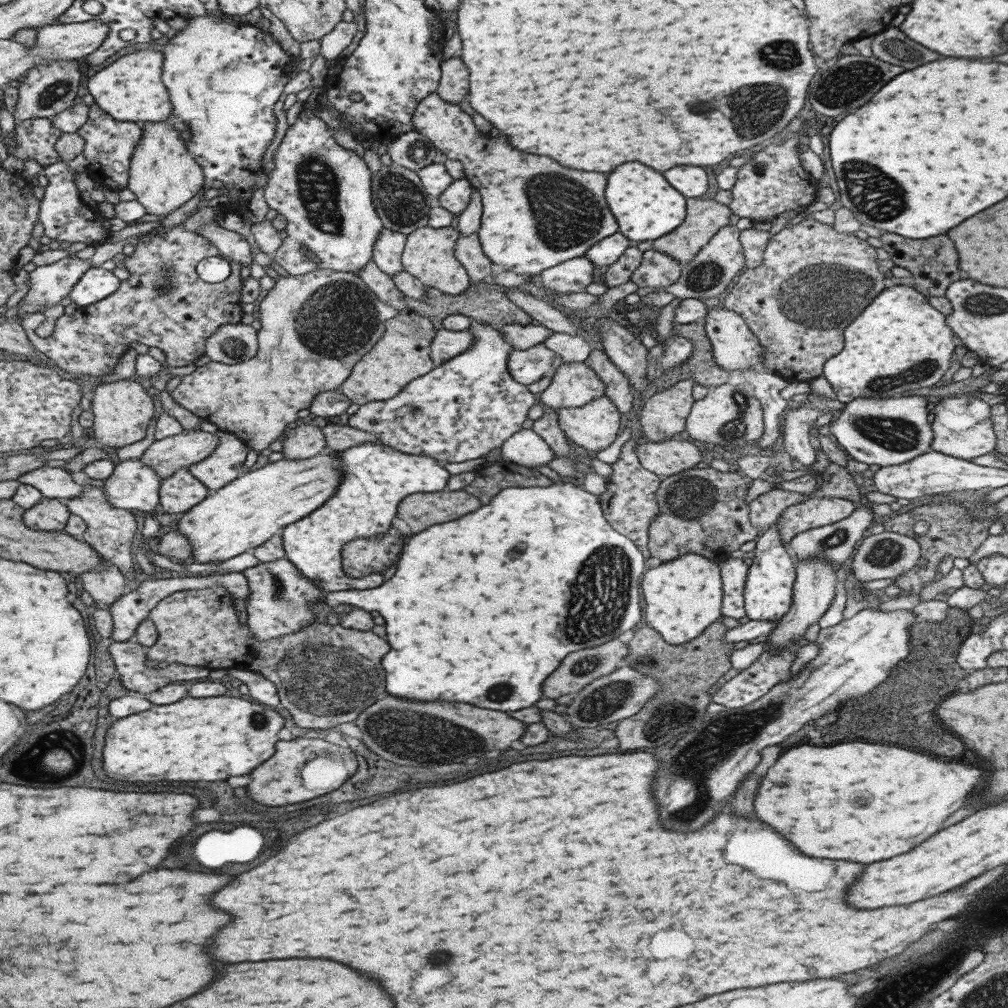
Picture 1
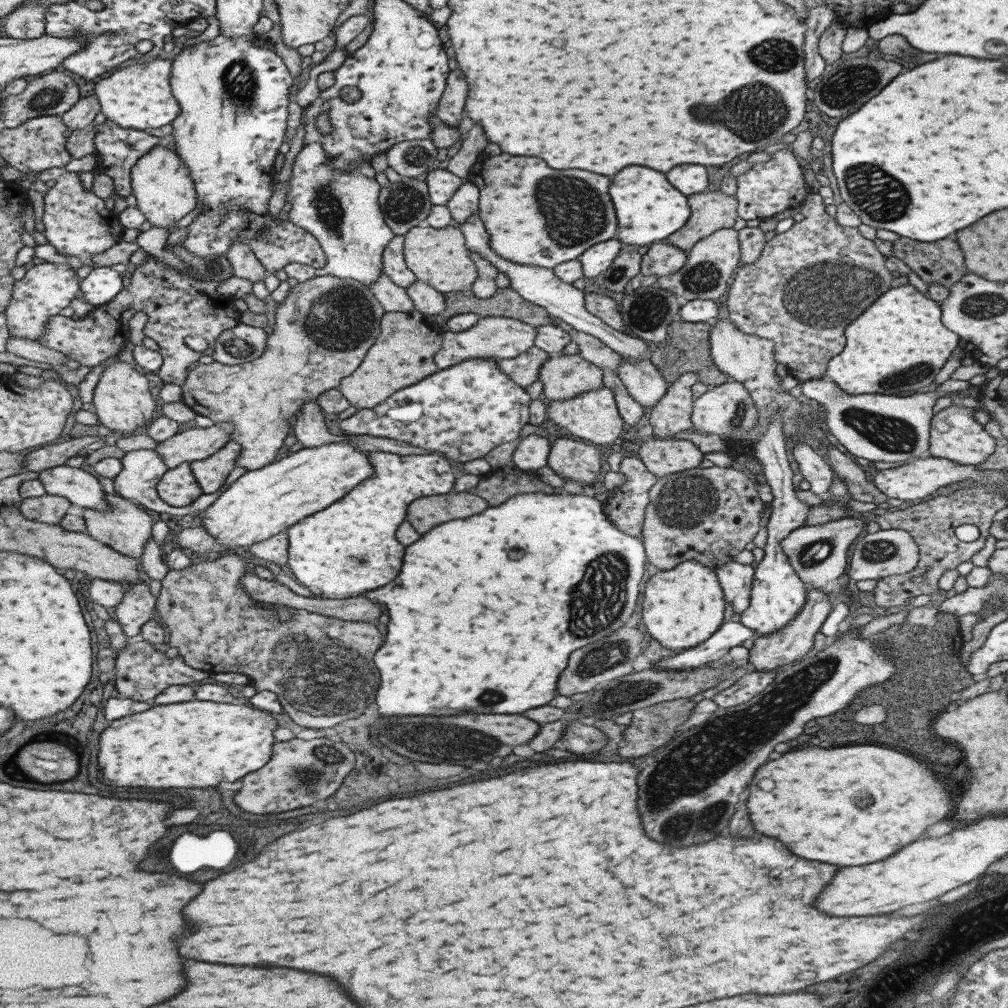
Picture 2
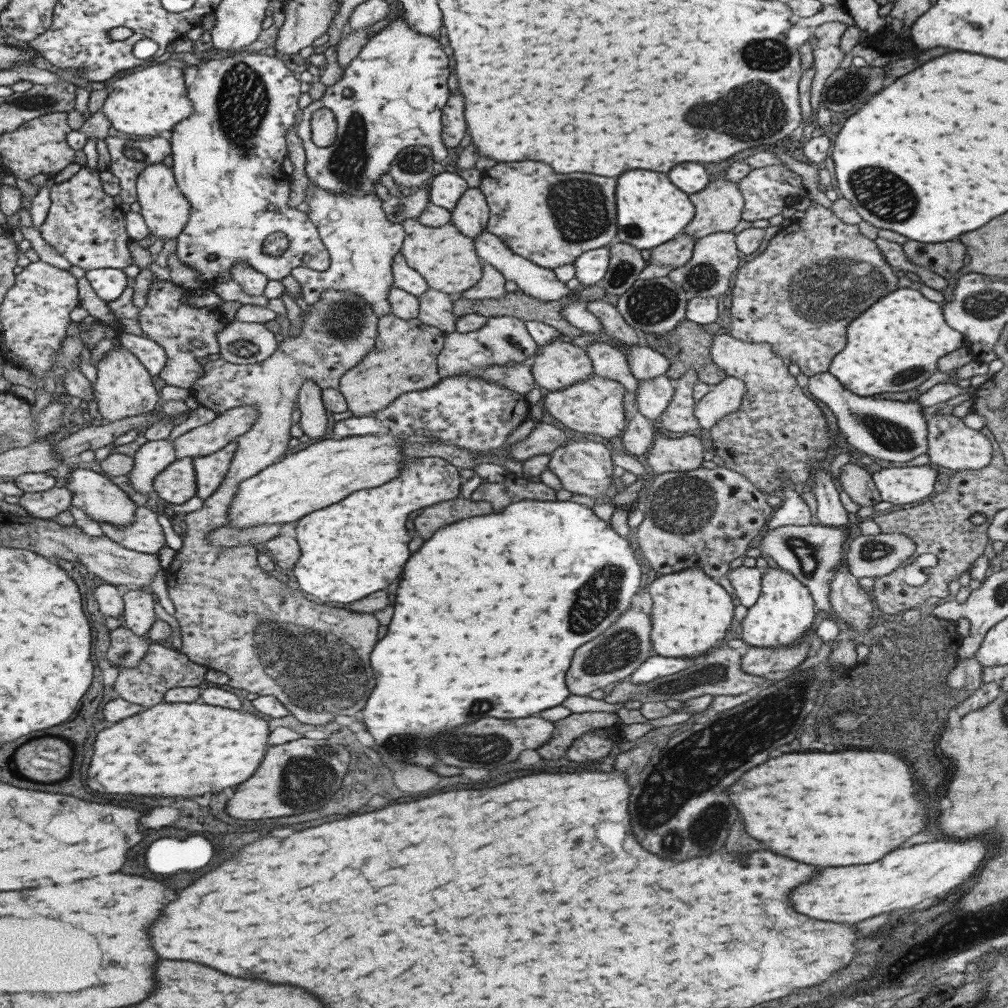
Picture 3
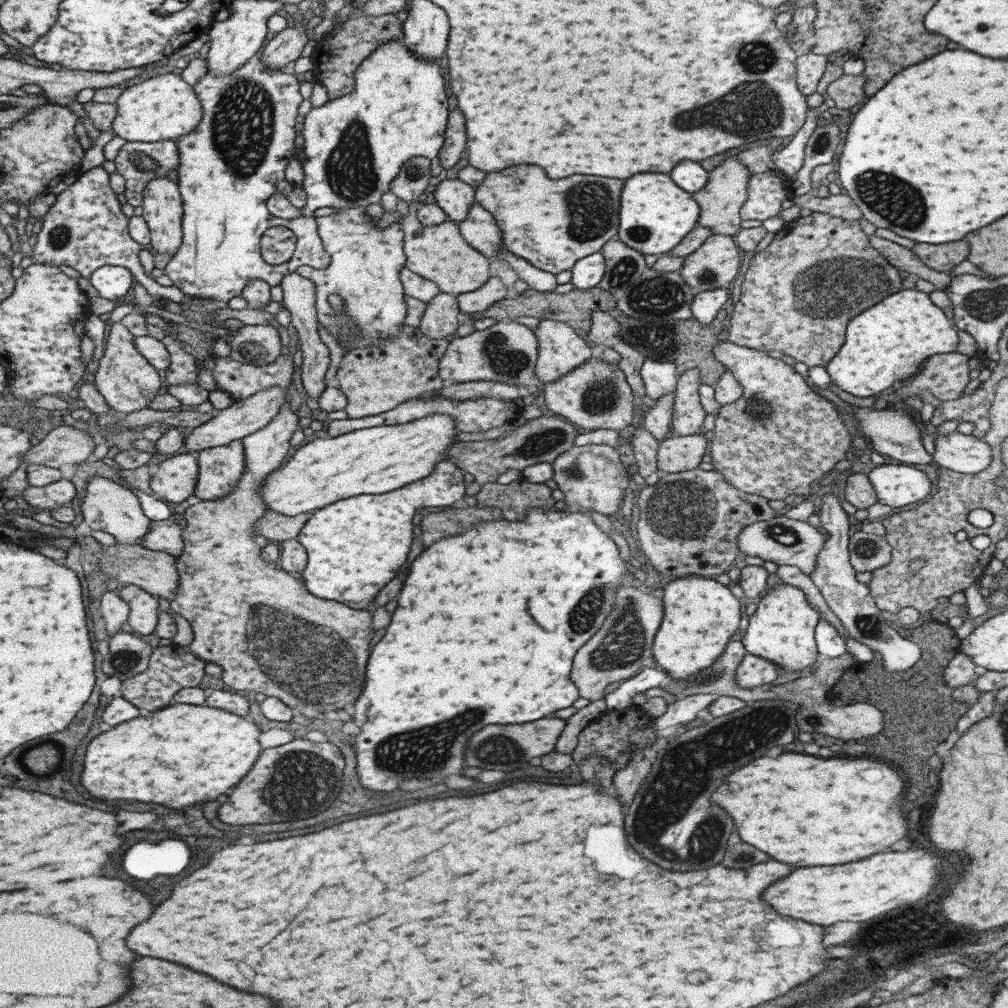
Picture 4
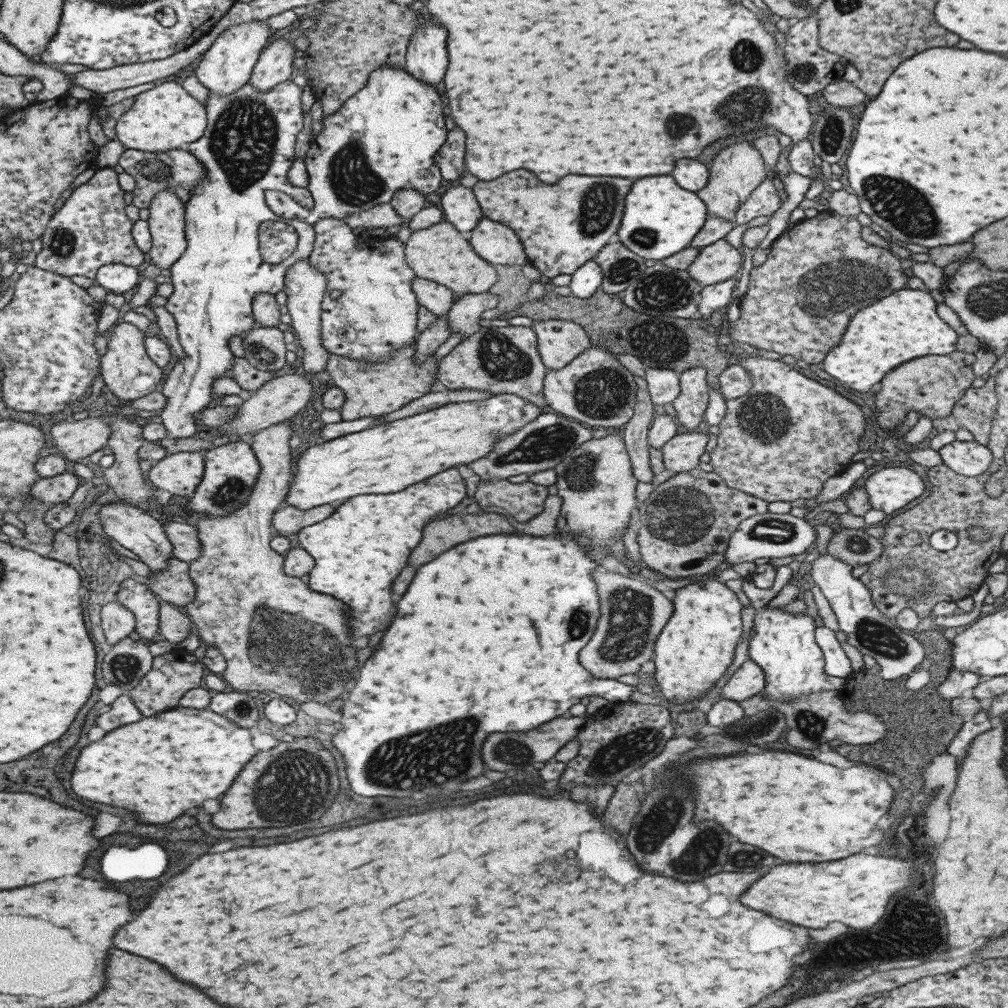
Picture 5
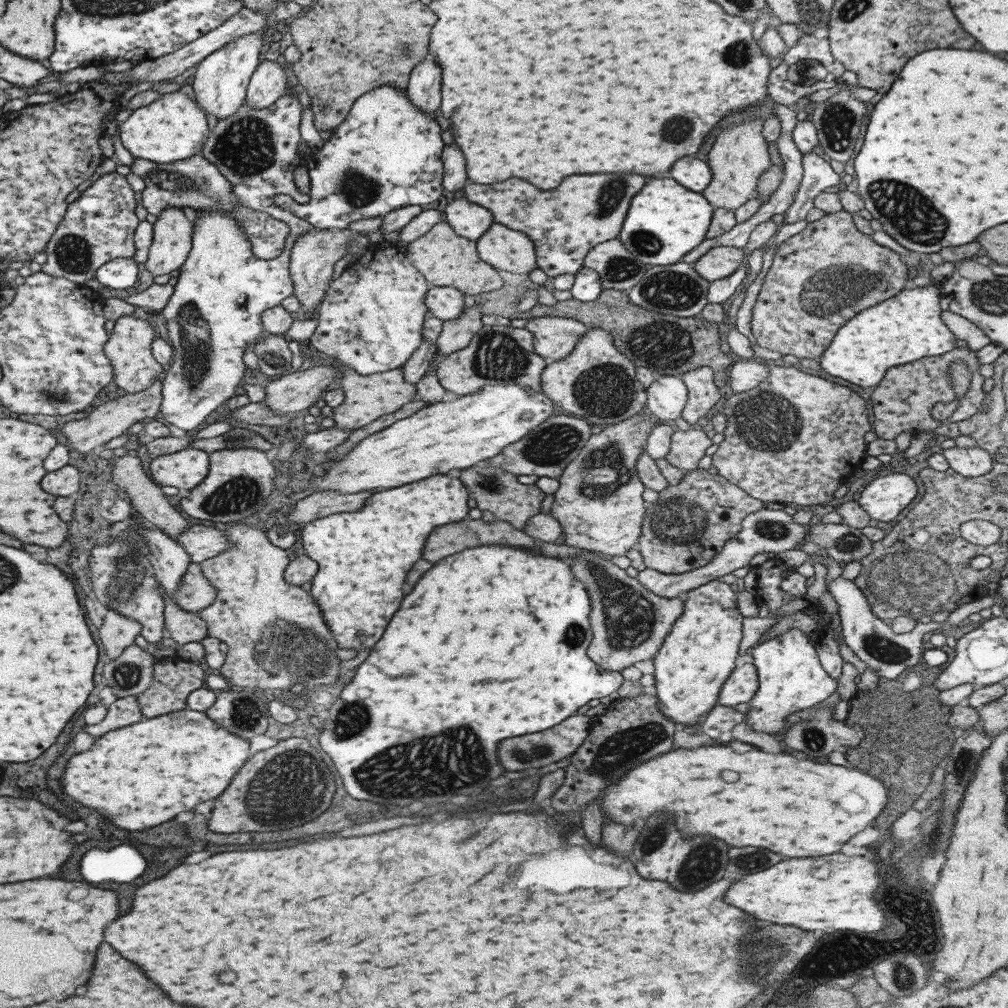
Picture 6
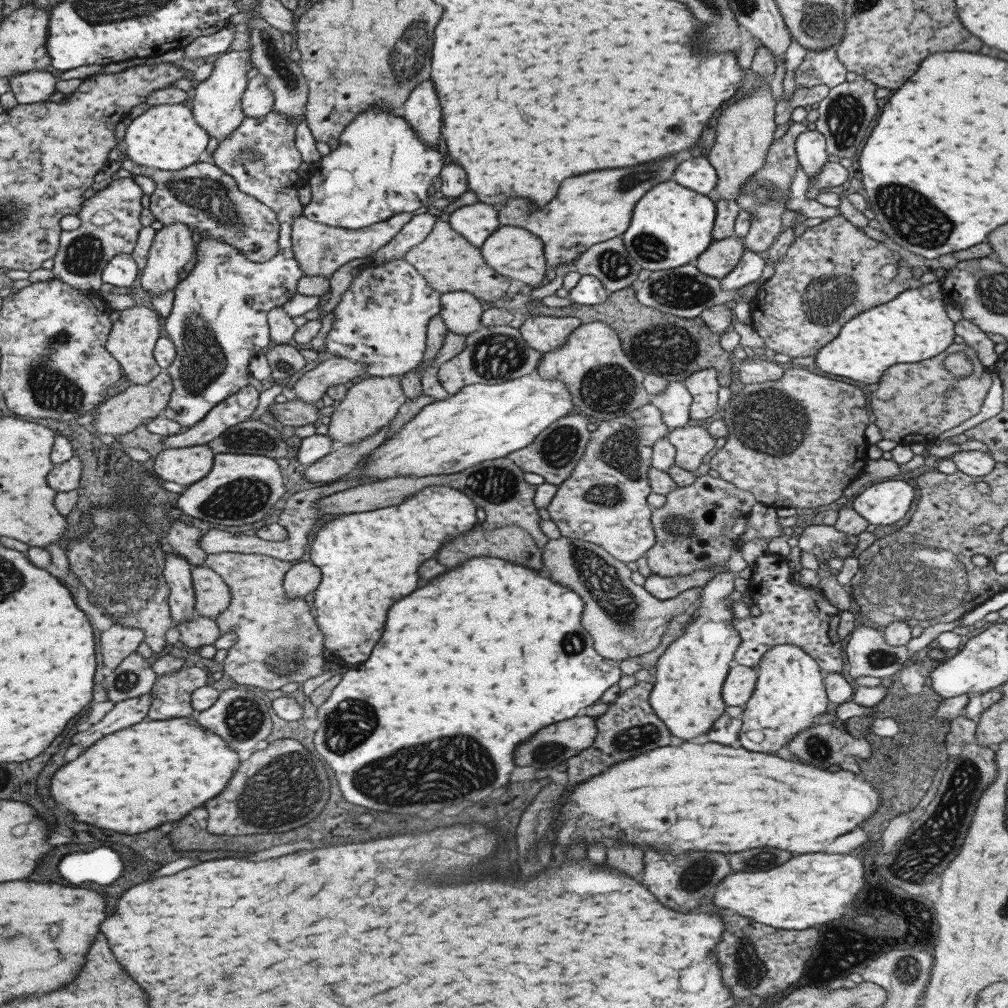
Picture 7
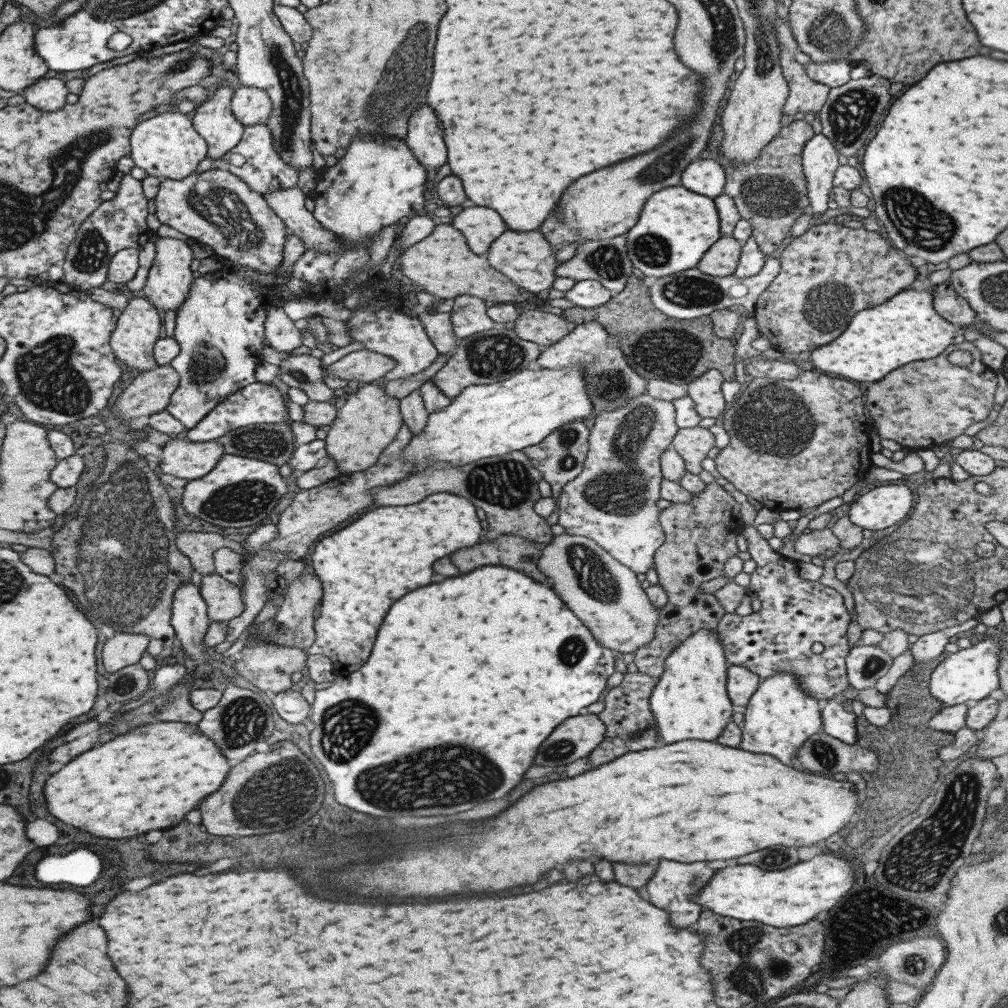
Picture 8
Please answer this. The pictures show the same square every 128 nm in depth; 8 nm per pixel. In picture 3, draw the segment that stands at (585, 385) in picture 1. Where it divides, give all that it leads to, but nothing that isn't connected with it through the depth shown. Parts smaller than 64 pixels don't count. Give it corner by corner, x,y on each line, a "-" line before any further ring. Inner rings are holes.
561,336
537,348
532,374
542,388
556,391
594,375
586,348
574,346
569,341

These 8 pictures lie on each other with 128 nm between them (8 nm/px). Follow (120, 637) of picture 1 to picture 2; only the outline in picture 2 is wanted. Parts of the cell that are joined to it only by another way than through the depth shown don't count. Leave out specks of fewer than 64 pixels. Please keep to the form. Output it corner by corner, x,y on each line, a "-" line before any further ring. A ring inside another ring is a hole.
247,573
246,576
242,576
240,583
244,585
246,593
250,593
257,601
264,601
265,603
284,604
291,606
292,608
299,608
308,610
310,612
316,612
318,614
336,617
344,619
346,621
364,621
364,622
378,622
378,616
384,612
384,606
380,603
374,603
374,601
361,595
354,598
342,598
342,599
323,599
316,597
301,596
282,583
276,581
270,581
268,579
260,578
252,573
-
139,581
128,586
128,590
112,614
120,623
124,635
132,637
140,634
142,626
153,618
156,604
156,597
151,594
150,587

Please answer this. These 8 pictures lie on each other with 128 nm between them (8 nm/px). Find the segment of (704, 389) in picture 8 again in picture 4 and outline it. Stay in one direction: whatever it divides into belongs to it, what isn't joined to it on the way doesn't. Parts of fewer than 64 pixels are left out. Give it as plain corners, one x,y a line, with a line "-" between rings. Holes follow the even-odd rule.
690,369
679,375
673,392
673,416
670,424
673,434
688,436
702,428
706,413
698,395
700,384
700,370

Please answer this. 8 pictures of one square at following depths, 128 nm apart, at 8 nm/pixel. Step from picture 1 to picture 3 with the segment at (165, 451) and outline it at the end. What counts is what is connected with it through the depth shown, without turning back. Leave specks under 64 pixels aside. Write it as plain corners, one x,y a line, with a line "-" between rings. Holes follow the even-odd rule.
252,405
224,411
208,424
178,436
173,440
176,459
208,455
224,448
229,442
246,434
258,420
258,409

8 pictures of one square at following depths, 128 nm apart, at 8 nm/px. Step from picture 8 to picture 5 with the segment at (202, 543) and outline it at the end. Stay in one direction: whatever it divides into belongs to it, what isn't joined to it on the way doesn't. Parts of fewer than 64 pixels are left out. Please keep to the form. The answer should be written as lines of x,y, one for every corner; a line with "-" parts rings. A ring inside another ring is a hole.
110,410
104,412
100,417
104,417
110,423
113,432
112,436
108,438
107,446
112,449
115,459
112,466
105,469
106,484
113,488
118,498
148,512
148,500
154,498
154,491
144,482
144,474
140,469
140,458
138,458
138,449
146,441
143,436
143,427
132,422
131,419
118,418
111,414

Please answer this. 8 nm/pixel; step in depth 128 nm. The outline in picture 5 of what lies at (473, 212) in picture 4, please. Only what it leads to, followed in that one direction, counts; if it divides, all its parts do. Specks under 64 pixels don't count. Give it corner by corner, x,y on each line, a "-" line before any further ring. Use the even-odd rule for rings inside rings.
483,217
467,239
476,254
490,265
529,264
520,238
508,226

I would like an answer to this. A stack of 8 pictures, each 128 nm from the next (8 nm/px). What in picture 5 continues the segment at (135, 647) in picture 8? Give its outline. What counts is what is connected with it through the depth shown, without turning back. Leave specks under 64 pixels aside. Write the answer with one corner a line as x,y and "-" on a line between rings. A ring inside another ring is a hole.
108,602
102,606
102,628
106,634
106,646
114,646
116,642
128,638
136,628
134,614
126,608
120,606
120,602

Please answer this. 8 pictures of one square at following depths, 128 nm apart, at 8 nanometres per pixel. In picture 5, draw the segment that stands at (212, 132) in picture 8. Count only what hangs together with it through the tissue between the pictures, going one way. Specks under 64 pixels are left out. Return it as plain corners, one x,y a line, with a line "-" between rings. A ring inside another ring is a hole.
246,22
228,26
196,63
198,82
218,96
230,96
251,79
252,70
264,46
269,44
269,26
264,22

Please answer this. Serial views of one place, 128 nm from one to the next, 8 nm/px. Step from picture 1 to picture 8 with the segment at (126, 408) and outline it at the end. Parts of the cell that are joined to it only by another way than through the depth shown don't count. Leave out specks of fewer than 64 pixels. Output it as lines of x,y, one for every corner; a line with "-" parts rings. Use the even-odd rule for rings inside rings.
133,297
122,309
122,314
117,318
116,328
110,340
112,351
118,360
126,363
130,368
136,368
139,372
154,369
157,362
153,356
153,349
162,333
163,317
147,298

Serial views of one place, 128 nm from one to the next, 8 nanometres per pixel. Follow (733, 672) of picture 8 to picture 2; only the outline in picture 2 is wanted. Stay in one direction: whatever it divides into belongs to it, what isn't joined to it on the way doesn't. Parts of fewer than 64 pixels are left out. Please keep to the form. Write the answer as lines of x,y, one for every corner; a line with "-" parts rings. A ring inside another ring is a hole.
806,588
806,604
800,610
800,614
782,630
774,632
774,634
758,636
752,649
749,650
748,665
758,672
768,672
768,670
776,670
781,666
786,666
786,664
794,664
796,660
811,655
811,649
814,646
814,634
820,632
822,623
830,611
831,606
827,592
816,590
816,588

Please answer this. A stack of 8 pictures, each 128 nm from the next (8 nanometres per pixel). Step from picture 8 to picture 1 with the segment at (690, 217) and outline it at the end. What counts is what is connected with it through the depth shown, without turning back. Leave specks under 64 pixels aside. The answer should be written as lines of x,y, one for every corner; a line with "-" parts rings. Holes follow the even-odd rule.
628,162
608,174
606,200
616,218
619,232
632,243
656,241
679,228
687,216
684,195
674,190
660,172
640,162

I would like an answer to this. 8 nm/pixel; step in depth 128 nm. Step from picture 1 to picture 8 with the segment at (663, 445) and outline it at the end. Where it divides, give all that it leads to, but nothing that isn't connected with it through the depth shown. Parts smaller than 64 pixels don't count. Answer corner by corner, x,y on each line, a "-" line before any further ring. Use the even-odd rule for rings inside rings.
699,425
692,428
679,428
672,442
672,447
684,459
687,472
695,475
702,472
702,460
708,456
714,445
712,432

